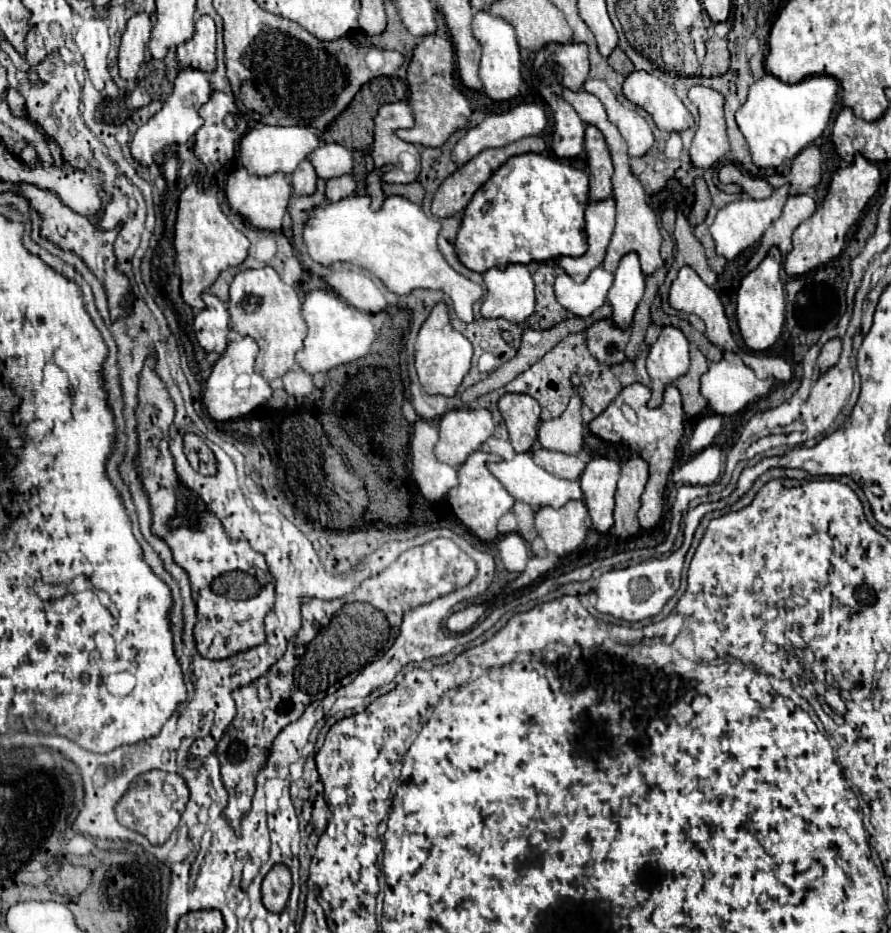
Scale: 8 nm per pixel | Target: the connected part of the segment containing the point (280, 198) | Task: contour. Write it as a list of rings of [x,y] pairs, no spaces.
[[[238,167],[236,171],[228,175],[228,181],[226,181],[226,197],[228,197],[232,211],[242,215],[250,225],[258,229],[266,229],[266,231],[280,231],[282,217],[286,213],[290,195],[292,195],[290,179],[282,173],[274,173],[268,177],[256,177],[256,175],[248,175],[244,167]]]

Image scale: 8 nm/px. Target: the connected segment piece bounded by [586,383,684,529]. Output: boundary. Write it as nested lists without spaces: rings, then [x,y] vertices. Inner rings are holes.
[[[632,383],[628,387],[624,387],[620,391],[620,395],[598,415],[594,417],[586,427],[590,429],[590,433],[606,439],[606,441],[612,441],[612,443],[624,443],[628,447],[632,447],[634,451],[640,453],[642,459],[648,461],[650,465],[650,477],[648,477],[648,483],[644,487],[644,493],[640,497],[640,509],[638,509],[638,519],[640,519],[640,525],[644,529],[650,529],[654,527],[660,517],[662,517],[662,497],[664,497],[664,489],[666,489],[666,481],[668,481],[668,475],[672,471],[672,465],[676,461],[676,449],[678,449],[678,443],[680,443],[680,437],[682,437],[682,431],[684,431],[684,411],[682,411],[682,399],[680,399],[680,393],[674,385],[666,387],[664,391],[664,401],[660,407],[656,409],[648,409],[646,403],[650,399],[650,389],[642,383]],[[628,405],[636,419],[628,419],[624,413],[622,413],[622,407]]]

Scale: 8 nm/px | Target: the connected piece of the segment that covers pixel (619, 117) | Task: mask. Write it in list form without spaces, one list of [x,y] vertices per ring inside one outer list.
[[[586,79],[584,89],[602,101],[610,123],[614,123],[618,127],[618,131],[622,133],[622,137],[626,139],[630,157],[642,157],[654,145],[654,135],[652,135],[652,129],[648,127],[646,119],[640,117],[636,111],[622,107],[618,103],[616,95],[612,93],[612,89],[604,81]]]

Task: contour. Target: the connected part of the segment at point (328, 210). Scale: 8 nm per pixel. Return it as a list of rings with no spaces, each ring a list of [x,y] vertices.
[[[350,195],[336,203],[320,205],[312,211],[308,221],[304,223],[304,243],[308,247],[310,257],[316,263],[320,263],[324,267],[334,265],[334,263],[358,265],[362,269],[368,269],[372,275],[376,275],[386,285],[386,289],[396,295],[408,295],[414,289],[440,289],[452,299],[452,305],[458,311],[458,319],[464,323],[470,323],[474,319],[472,305],[474,305],[474,301],[478,301],[482,297],[482,287],[478,283],[466,279],[458,271],[454,271],[448,265],[448,261],[442,257],[442,253],[438,249],[438,241],[436,241],[440,229],[442,229],[440,219],[428,217],[416,203],[412,203],[406,197],[400,197],[400,195],[386,197],[384,205],[378,211],[372,211],[370,199],[366,195],[364,197]]]

